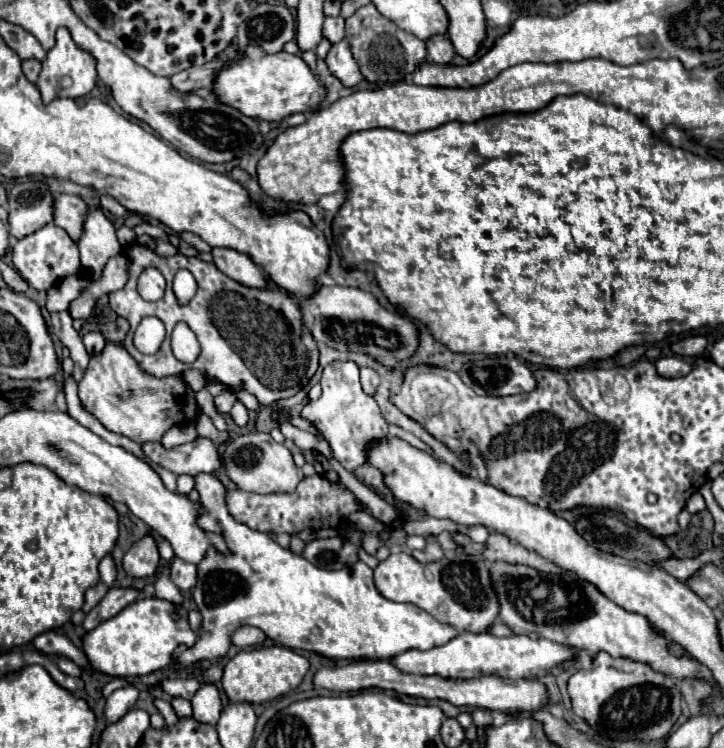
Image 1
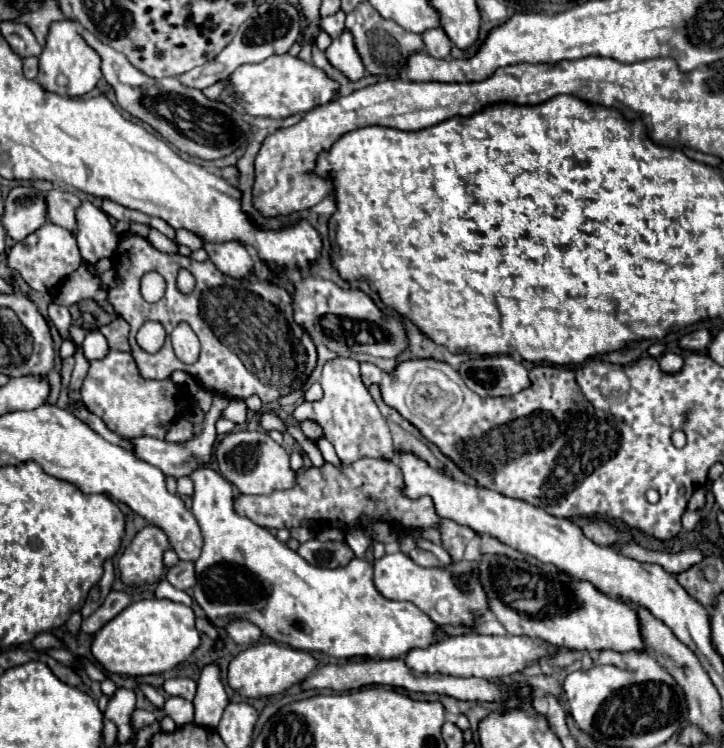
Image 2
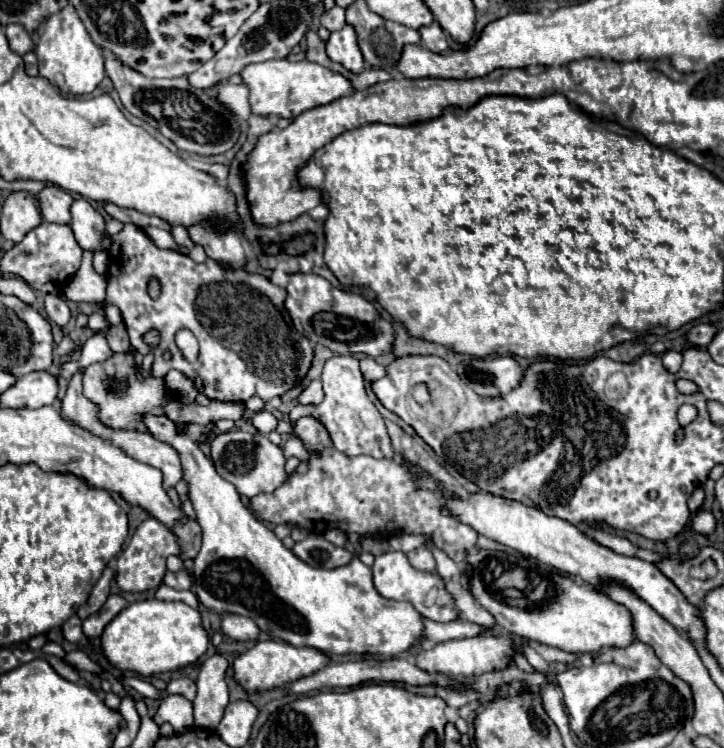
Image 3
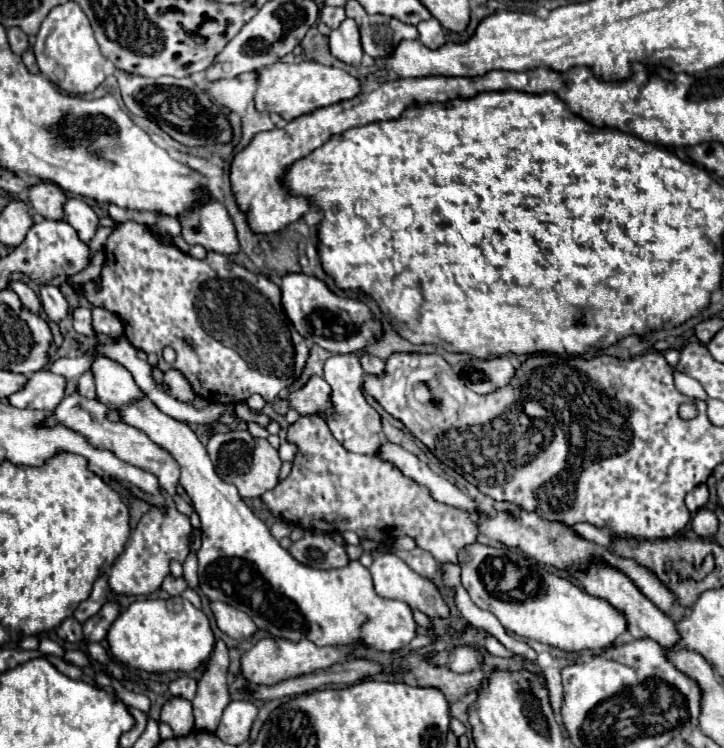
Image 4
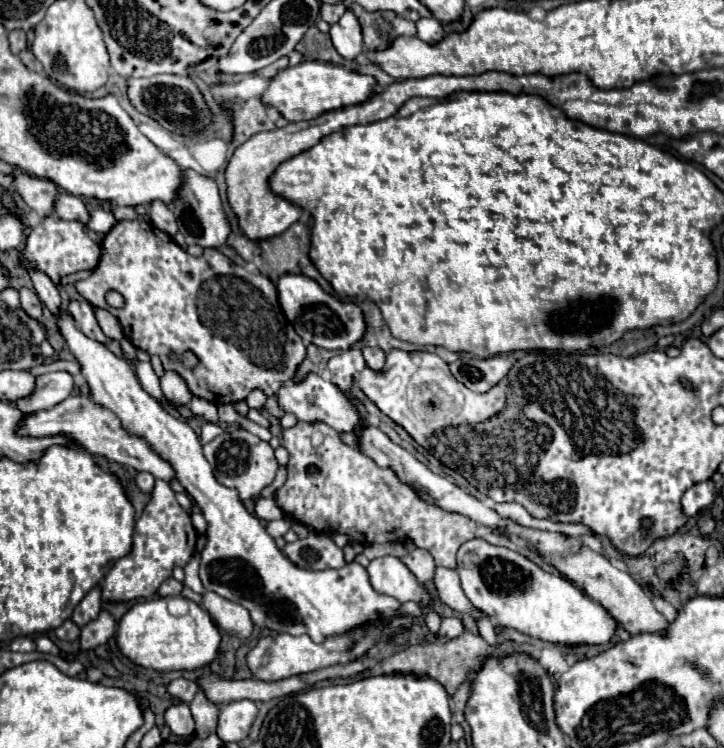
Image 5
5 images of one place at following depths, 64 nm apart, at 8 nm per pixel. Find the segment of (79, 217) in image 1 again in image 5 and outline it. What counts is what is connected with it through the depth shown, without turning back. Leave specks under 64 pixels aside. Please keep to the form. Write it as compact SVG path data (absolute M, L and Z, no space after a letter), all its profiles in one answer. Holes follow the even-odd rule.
M14 170L14 188L40 216L54 216L54 202L60 194L54 182L32 178L20 170Z

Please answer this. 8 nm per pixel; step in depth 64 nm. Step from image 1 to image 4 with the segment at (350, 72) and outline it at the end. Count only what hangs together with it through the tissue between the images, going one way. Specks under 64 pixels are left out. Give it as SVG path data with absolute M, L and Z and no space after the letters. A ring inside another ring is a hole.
M346 18L340 28L332 30L330 34L330 52L334 58L350 64L360 66L360 60L364 56L360 46L360 32L352 18Z

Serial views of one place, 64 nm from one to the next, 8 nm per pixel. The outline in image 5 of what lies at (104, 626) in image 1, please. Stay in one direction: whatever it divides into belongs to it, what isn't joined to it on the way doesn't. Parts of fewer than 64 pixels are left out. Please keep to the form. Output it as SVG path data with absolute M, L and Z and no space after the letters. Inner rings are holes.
M156 598L146 602L136 602L118 622L116 632L116 646L134 664L158 670L158 672L170 672L170 670L198 670L208 666L218 654L220 654L220 630L214 626L210 614L194 604L188 602L190 610L184 616L172 616L166 608L168 598Z

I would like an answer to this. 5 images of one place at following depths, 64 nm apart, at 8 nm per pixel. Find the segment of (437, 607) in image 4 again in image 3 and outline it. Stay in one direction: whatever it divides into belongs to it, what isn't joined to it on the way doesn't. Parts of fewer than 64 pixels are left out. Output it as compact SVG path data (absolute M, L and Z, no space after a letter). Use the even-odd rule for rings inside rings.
M386 552L378 556L372 564L372 572L374 572L374 586L384 598L412 602L422 616L436 622L452 622L460 616L452 594L444 586L444 580L436 572L420 572L412 568L404 552Z

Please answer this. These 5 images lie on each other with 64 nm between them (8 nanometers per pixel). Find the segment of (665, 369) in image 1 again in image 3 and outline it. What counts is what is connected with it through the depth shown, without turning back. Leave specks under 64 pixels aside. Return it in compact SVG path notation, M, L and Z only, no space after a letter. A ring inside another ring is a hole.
M674 350L664 352L664 354L662 354L662 364L664 364L664 368L666 368L668 372L676 374L678 368L680 368L680 364L682 364L682 354L680 354L680 352L674 352Z

